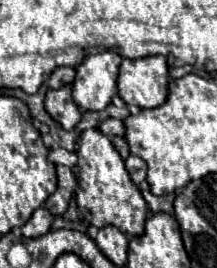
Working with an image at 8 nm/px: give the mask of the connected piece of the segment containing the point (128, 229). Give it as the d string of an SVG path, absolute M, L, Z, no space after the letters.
M98 128L86 130L80 136L80 146L76 154L78 154L78 168L80 168L76 202L78 202L78 208L84 212L86 220L94 224L96 228L116 226L124 234L142 236L144 224L148 218L148 204L142 198L138 186L130 180L124 160L114 148L112 140L106 134L98 132Z

